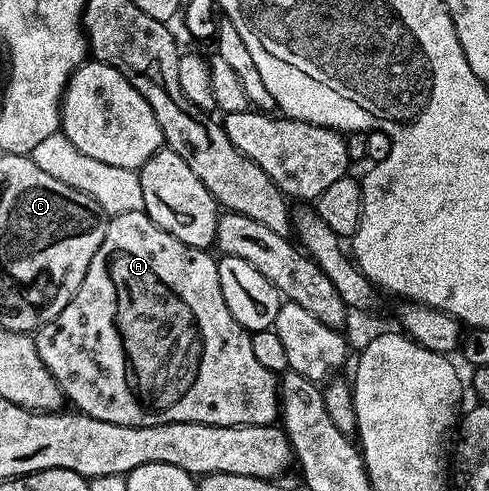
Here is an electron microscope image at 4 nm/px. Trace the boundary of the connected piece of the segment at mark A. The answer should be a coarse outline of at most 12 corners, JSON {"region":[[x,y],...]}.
{"region":[[143,210],[106,236],[42,364],[127,426],[271,426],[280,387],[218,261]]}

